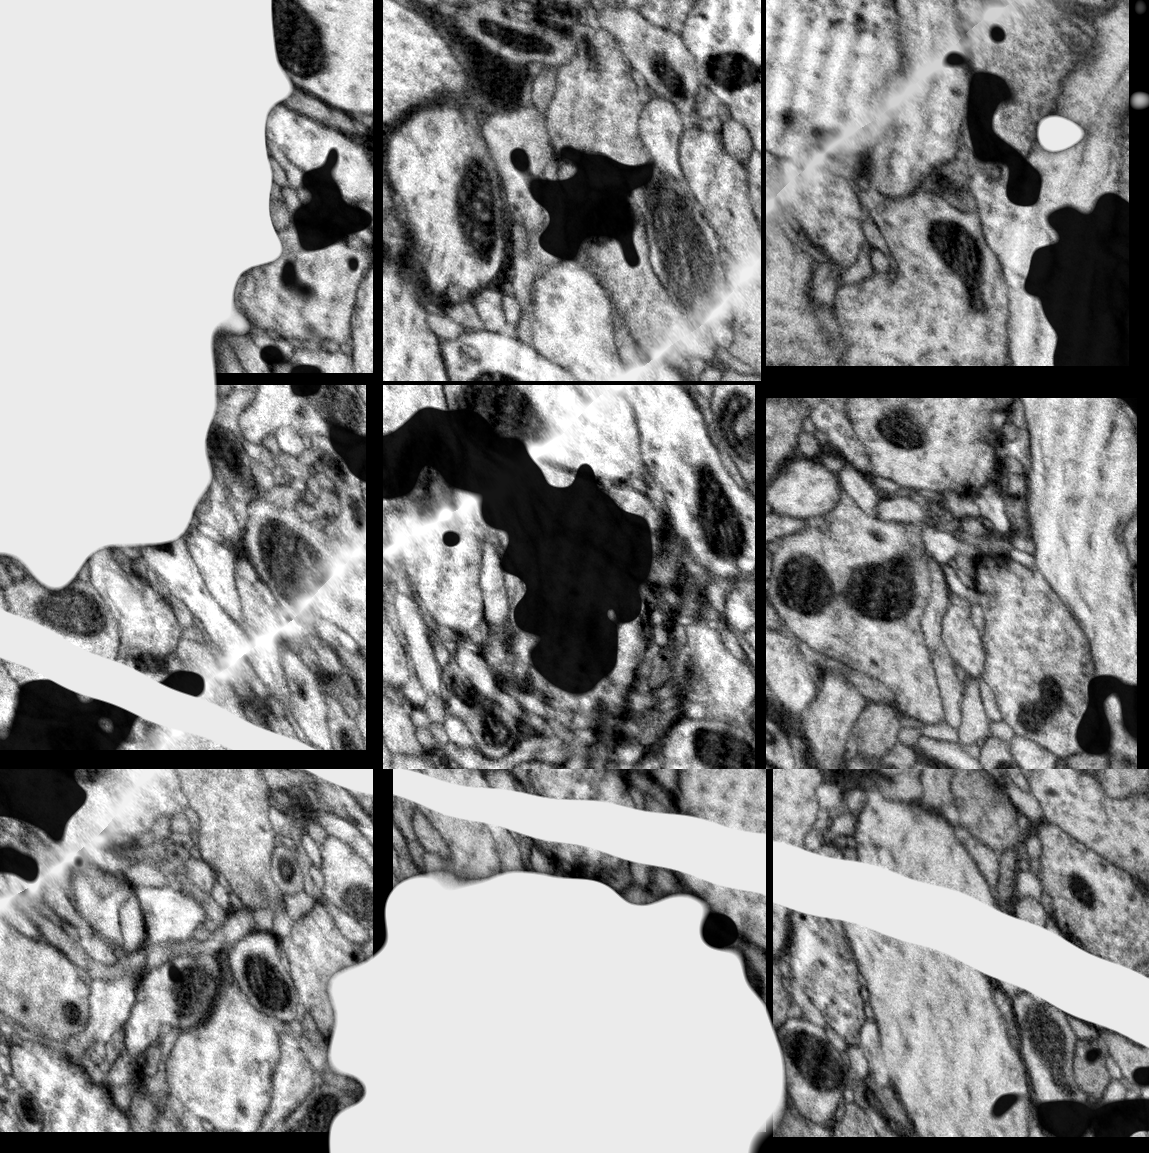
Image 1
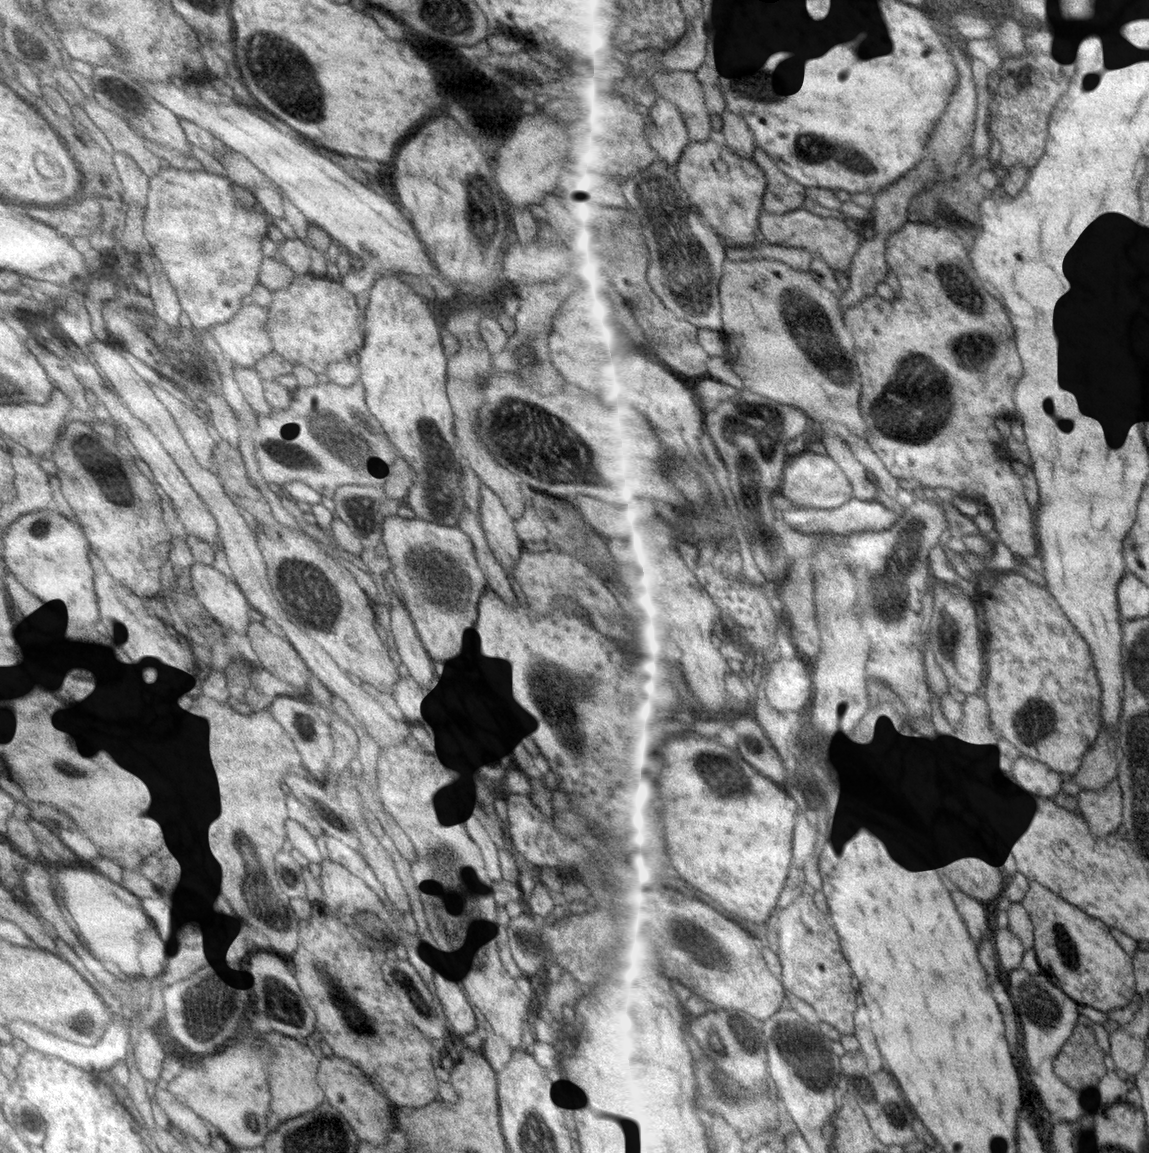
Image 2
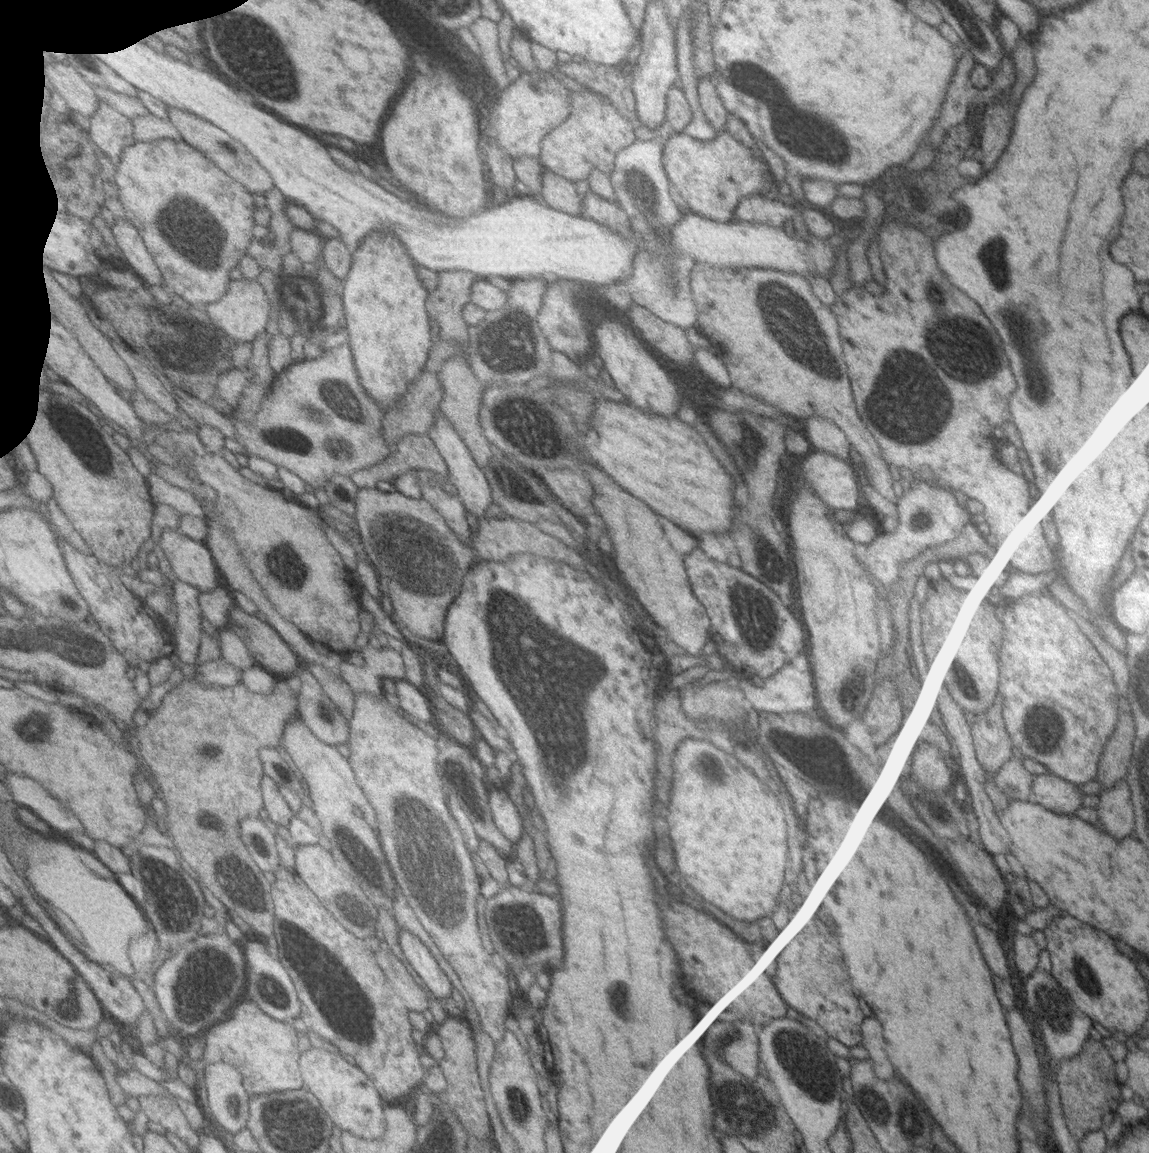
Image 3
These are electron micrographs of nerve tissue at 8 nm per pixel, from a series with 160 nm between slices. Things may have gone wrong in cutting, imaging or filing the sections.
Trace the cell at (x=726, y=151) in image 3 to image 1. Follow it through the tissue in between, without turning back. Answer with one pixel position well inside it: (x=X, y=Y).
(x=721, y=184)

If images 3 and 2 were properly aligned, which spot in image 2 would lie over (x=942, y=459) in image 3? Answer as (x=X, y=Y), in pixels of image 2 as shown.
(x=948, y=454)

